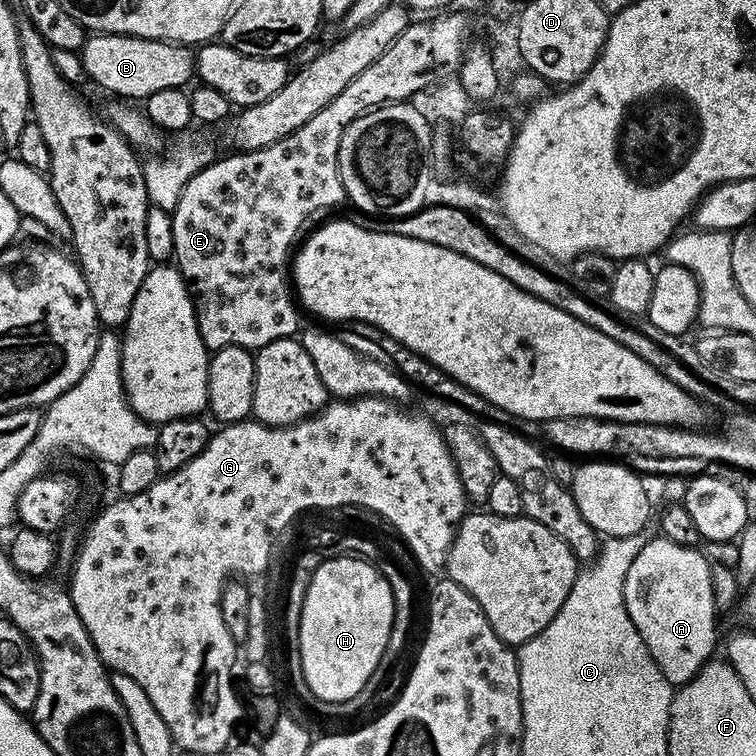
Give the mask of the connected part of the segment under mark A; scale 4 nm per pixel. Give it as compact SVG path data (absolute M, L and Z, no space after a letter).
M663 538L649 539L626 574L624 597L630 622L642 634L646 650L671 684L690 682L700 667L713 659L716 595L712 589L712 564L700 548L678 546L678 542Z

